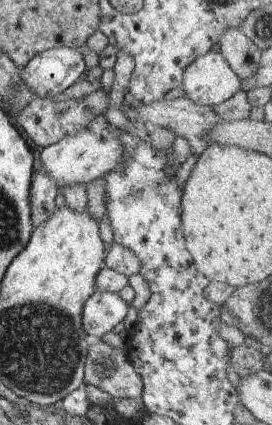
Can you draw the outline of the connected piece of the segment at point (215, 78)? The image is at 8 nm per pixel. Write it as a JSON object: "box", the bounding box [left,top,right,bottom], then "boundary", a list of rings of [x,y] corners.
{"box":[181,50,241,106],"boundary":[[[211,50],[184,69],[181,88],[185,91],[185,97],[191,98],[195,103],[202,106],[216,106],[233,97],[241,89],[241,81],[223,54]]]}

